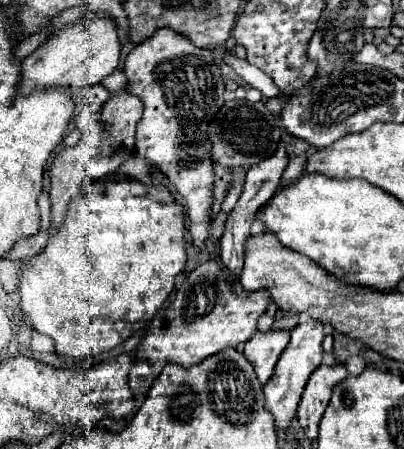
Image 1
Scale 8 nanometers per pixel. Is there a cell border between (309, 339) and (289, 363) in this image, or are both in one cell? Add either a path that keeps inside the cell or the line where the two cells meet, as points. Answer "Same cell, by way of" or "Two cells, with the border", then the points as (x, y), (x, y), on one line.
Same cell, by way of (302, 354)

